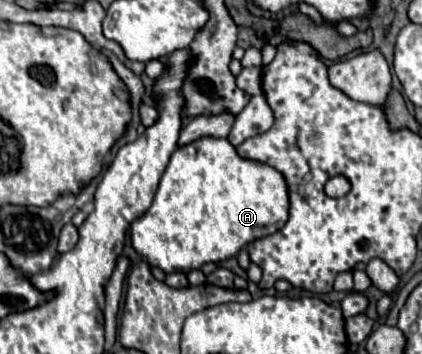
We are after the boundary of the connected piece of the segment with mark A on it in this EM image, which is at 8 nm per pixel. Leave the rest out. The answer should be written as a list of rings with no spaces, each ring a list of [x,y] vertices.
[[[200,137],[174,151],[150,209],[130,223],[130,239],[136,253],[152,267],[160,267],[164,273],[188,273],[192,269],[200,269],[204,263],[218,263],[238,255],[238,251],[250,241],[280,231],[286,219],[288,187],[276,169],[242,159],[228,139]]]

